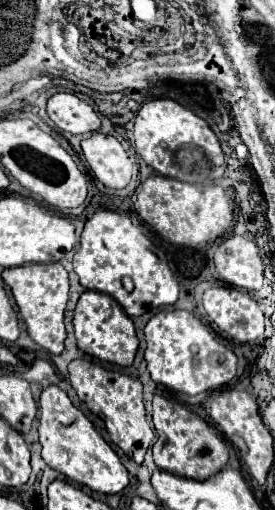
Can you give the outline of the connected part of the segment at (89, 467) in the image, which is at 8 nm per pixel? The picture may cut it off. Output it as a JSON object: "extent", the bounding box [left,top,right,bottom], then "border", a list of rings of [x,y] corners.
{"extent":[40,386,128,494],"border":[[[46,386],[40,394],[40,444],[42,444],[42,458],[46,464],[66,478],[76,480],[80,484],[90,486],[92,490],[104,494],[118,494],[128,486],[128,472],[122,466],[118,454],[110,448],[110,444],[96,432],[94,424],[78,410],[68,394],[58,386]]]}

